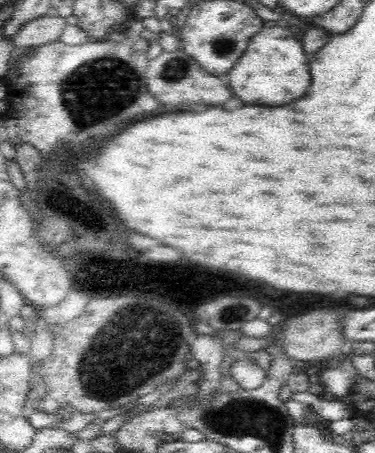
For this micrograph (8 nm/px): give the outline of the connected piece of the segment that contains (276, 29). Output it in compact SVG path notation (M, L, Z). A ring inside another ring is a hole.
M285 24L263 27L252 36L244 56L240 56L236 66L228 72L232 94L246 104L262 106L286 106L304 96L310 86L310 68L306 66L308 60L302 46Z

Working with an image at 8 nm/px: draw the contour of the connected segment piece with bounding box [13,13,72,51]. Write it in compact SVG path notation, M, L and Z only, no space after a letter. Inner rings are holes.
M52 13L46 14L44 17L26 22L14 36L13 42L20 51L56 42L71 22Z

